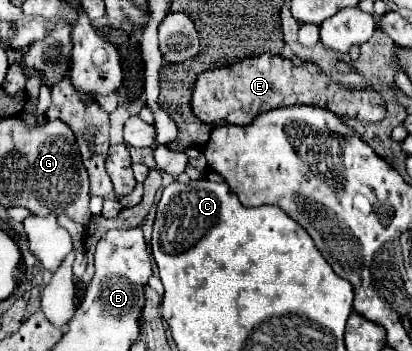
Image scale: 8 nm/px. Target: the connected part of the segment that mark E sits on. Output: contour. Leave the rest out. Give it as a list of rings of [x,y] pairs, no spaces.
[[[261,54],[253,58],[243,58],[233,66],[223,66],[207,70],[197,76],[191,108],[193,114],[207,124],[227,122],[227,124],[249,124],[259,112],[267,112],[279,106],[309,104],[331,110],[339,116],[359,118],[363,122],[381,122],[385,118],[385,102],[381,92],[373,88],[355,88],[333,82],[327,74],[321,72],[317,64],[295,66],[289,58],[275,54]]]

